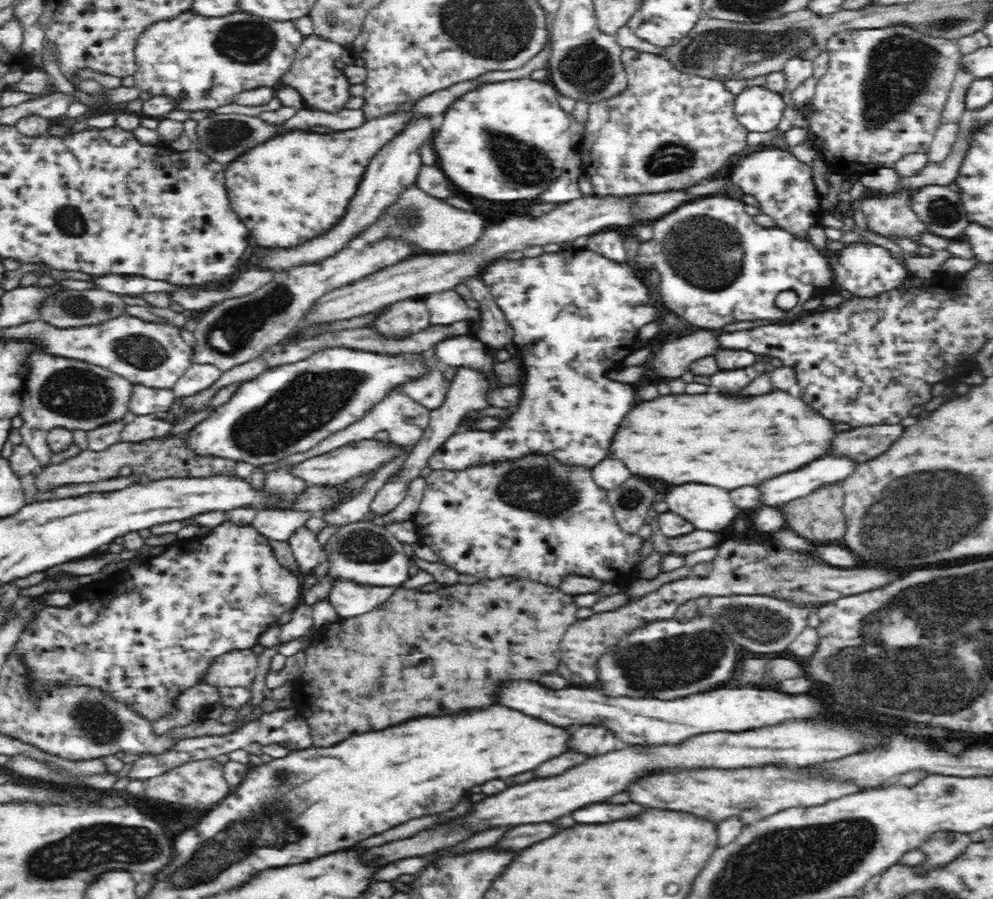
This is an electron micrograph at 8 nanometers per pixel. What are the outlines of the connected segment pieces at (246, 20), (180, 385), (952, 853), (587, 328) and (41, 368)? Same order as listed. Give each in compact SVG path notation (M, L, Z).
M188 10L146 27L135 44L134 86L154 96L172 96L175 110L212 112L248 90L275 88L305 39L292 22L266 22L244 12L208 18Z
M193 363L183 378L172 388L176 397L187 397L212 386L222 376L214 363Z
M938 830L930 834L928 840L924 840L920 846L917 846L924 854L924 862L913 866L913 872L919 876L926 876L932 870L944 868L946 864L956 860L966 850L968 844L970 844L968 834L956 834L946 830Z
M564 250L554 254L541 254L536 258L523 257L522 260L498 258L484 266L478 277L488 286L496 304L504 310L508 323L514 330L514 344L518 346L518 350L526 350L522 352L522 362L526 366L528 378L522 402L511 416L502 419L504 426L496 432L466 430L454 433L434 452L434 456L428 461L428 468L462 470L482 462L518 458L520 454L532 451L552 453L564 462L596 466L608 456L614 436L634 404L632 386L606 380L604 372L614 368L616 358L624 360L626 352L634 352L632 344L638 336L640 326L656 322L658 312L650 300L650 282L644 282L643 278L636 276L636 269L608 260L590 250Z
M42 351L28 354L27 362L30 364L23 386L22 406L19 406L18 415L22 419L19 431L22 442L44 469L52 465L54 456L47 439L53 428L89 431L128 414L126 403L133 386L122 376L84 361L50 356Z

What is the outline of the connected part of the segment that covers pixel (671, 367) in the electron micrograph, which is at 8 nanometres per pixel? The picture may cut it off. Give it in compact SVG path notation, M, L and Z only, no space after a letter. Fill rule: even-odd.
M700 330L694 336L684 336L684 338L678 338L676 342L664 344L656 352L656 356L648 362L650 374L654 378L664 378L664 380L682 376L684 370L688 370L696 358L702 358L714 352L716 352L714 336L706 330Z

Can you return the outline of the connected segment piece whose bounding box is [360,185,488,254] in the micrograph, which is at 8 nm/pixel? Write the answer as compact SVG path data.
M412 185L406 188L400 200L392 204L390 209L378 218L378 222L370 226L360 238L368 244L380 242L382 238L403 238L405 242L415 244L423 253L466 254L480 243L487 227L488 222L482 216L478 216L478 212L468 213L452 208L446 201L434 198Z

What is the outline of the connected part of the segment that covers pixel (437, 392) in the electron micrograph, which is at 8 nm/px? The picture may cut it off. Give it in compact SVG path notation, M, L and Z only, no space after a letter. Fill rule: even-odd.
M427 353L424 355L428 367L430 367L430 374L426 374L426 377L413 381L408 385L402 385L396 391L402 391L416 402L424 405L430 410L442 406L445 390L450 382L446 380L442 371L438 369L438 360L433 354Z

